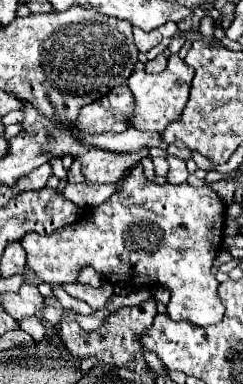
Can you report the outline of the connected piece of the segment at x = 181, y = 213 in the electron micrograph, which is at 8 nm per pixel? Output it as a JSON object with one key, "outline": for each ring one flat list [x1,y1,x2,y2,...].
{"outline":[[135,165,131,175,125,179,119,191,115,191,103,205,95,207,79,219,73,227,57,229,49,235,29,233,21,239,27,251,27,265,37,273,37,277,49,285,75,283,77,273,83,265,91,265,105,281,117,285,163,285,171,291,167,313,175,321,191,321,195,325,213,325,223,317,223,305,217,297,217,279,211,273,215,253,223,241,223,219,225,203,221,197,207,186,195,188,187,181,181,185,153,183,145,177,143,165]]}

